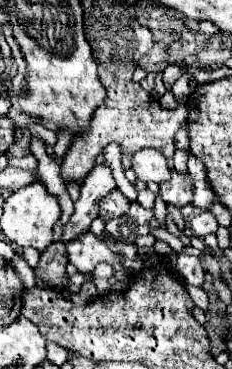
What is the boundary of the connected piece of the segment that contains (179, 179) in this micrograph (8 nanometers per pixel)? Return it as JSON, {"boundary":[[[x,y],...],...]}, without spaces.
{"boundary":[[[172,169],[170,181],[164,181],[160,185],[160,197],[176,207],[192,203],[192,195],[194,195],[194,179],[190,177],[190,173],[180,173]]]}

